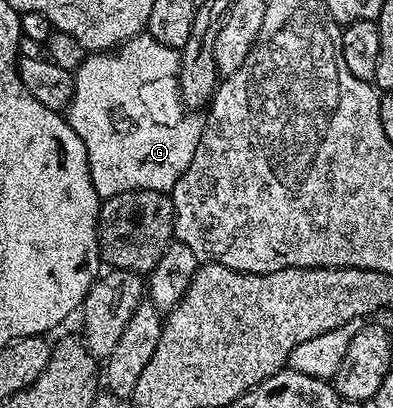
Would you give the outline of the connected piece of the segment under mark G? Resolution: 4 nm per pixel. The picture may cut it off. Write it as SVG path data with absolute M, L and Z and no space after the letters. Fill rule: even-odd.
M142 35L132 37L112 51L90 52L73 73L73 101L67 110L67 120L75 135L83 139L89 174L98 197L114 197L132 189L169 193L183 171L187 171L191 159L195 159L203 121L181 102L177 74L181 72L182 60L178 50L159 43L154 37Z

